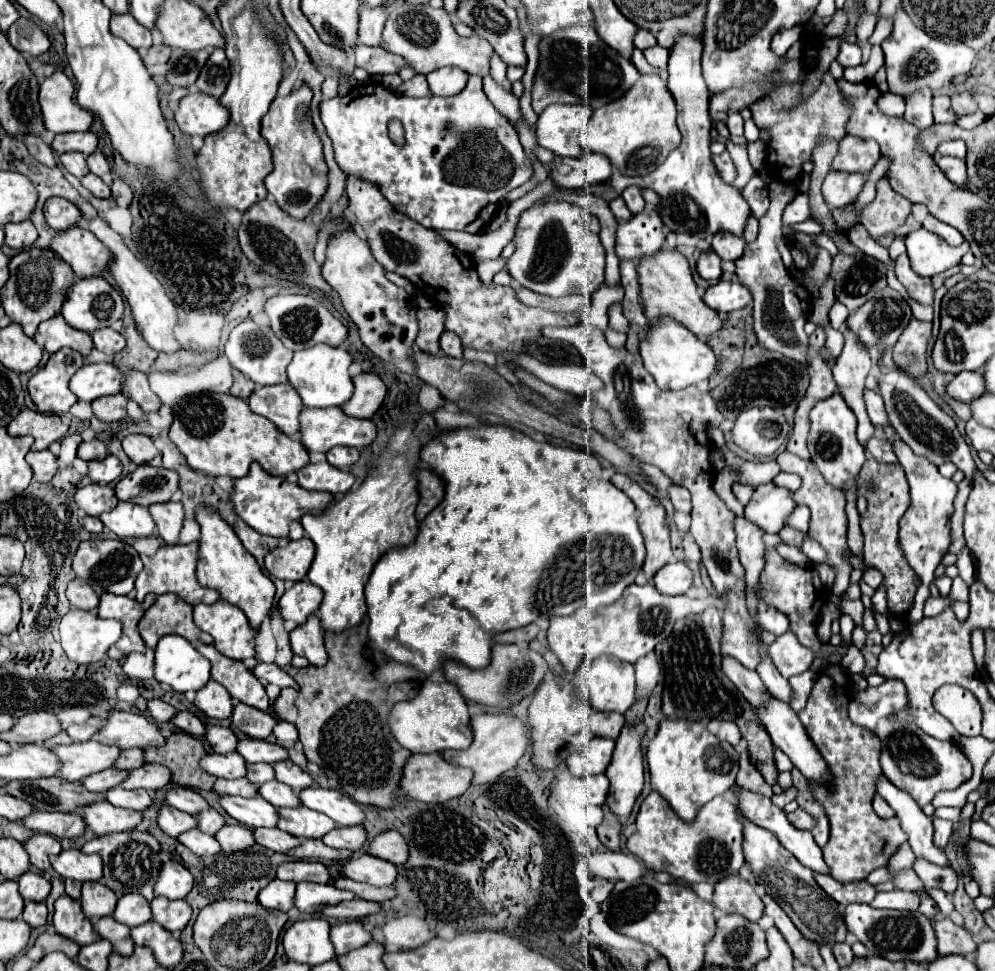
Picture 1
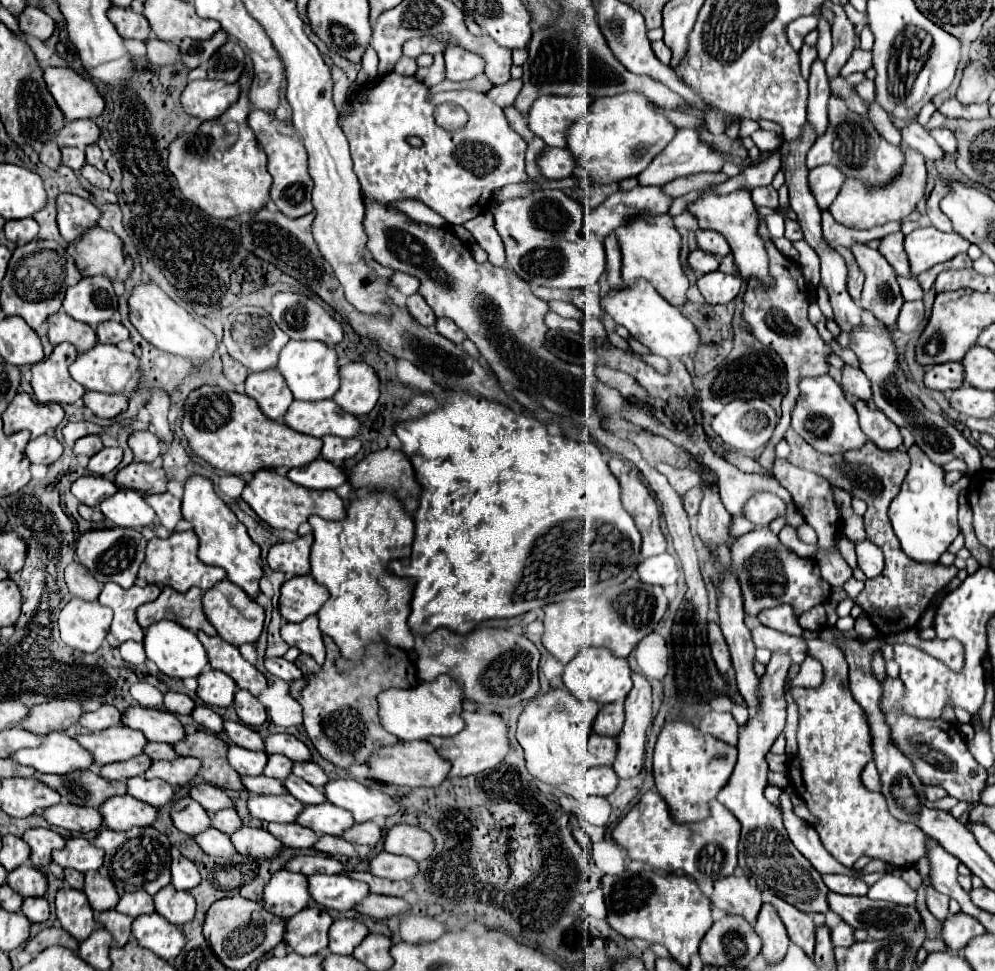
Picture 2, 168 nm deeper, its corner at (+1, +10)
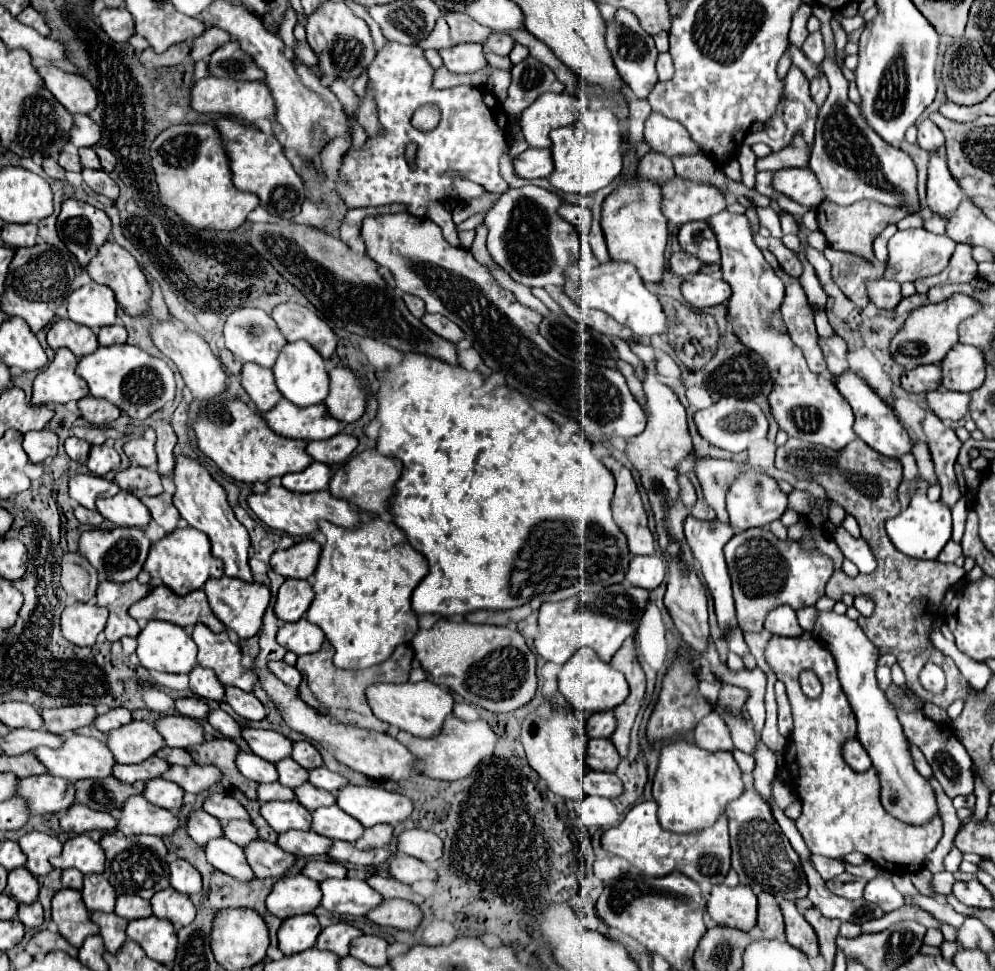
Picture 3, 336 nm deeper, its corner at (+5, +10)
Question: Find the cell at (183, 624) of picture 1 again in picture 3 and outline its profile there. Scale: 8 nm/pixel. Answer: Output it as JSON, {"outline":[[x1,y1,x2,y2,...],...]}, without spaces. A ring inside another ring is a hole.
{"outline":[[157,586,147,598,135,602,129,608,129,614,139,620,167,620,177,626,195,626,197,622,211,628,211,632,223,632,225,624,215,618,209,608,207,596,203,590,193,590,187,596,177,596,167,586]]}

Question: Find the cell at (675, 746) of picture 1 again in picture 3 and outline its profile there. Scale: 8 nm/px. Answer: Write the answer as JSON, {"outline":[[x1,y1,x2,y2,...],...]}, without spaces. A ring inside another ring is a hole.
{"outline":[[673,742,661,748,659,768,653,778,653,800,659,806,659,824,669,832,689,834,713,826,725,814,725,806,745,790,743,774,731,752,707,752,689,742]]}

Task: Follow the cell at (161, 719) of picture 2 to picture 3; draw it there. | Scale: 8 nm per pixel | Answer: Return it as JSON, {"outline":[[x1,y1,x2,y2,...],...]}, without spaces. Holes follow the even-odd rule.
{"outline":[[187,716,159,718,157,730,165,738,165,746,171,746,171,748,189,748,189,746,205,742,201,724]]}

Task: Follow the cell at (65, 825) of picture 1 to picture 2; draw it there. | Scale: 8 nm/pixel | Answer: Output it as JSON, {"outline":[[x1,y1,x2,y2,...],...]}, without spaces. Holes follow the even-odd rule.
{"outline":[[57,804,43,810,43,818,51,826,61,826,65,830,75,832,89,832,99,830,103,824,103,818,99,810,89,806,75,806,75,804]]}

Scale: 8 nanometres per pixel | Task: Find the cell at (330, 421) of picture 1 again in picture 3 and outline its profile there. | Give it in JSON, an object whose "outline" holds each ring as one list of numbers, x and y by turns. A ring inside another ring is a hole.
{"outline":[[283,398,275,408,261,416,275,434,285,438,323,440,341,432,341,422,327,412,325,404,299,408]]}

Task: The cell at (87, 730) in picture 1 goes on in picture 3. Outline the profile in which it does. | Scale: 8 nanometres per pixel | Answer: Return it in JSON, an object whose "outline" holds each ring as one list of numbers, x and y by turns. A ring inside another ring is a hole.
{"outline":[[113,708,113,710,109,710,107,714,103,714,103,716,97,716,97,720,95,720,95,728,99,730,99,732,111,732,111,730,117,730,119,726,125,726,127,722,131,720,131,712,127,710,127,708]]}

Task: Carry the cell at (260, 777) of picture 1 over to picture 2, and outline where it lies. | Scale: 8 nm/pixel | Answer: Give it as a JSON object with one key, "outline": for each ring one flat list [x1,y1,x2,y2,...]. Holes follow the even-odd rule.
{"outline":[[269,754,269,762,265,764,263,774,271,776,271,778,277,778,277,780,285,780,291,774,291,766,293,766,293,762,287,756]]}

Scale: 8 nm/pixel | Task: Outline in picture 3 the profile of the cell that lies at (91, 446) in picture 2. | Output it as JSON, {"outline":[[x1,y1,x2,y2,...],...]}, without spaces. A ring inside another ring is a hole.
{"outline":[[67,438,65,440,65,452,69,454,71,460,77,460,81,464,87,462,87,456,89,456,89,450,91,450,91,444,85,442,85,440,79,440,79,438]]}

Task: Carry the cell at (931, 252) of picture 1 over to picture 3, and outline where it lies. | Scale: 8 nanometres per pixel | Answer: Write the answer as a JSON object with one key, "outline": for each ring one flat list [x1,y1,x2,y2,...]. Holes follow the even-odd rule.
{"outline":[[913,228,913,230,897,230,897,234,889,240,887,250,889,250,889,262,885,264,883,276,903,284,941,272,949,264,949,258,955,250,955,242,949,236,937,236,933,232,927,232,925,228]]}

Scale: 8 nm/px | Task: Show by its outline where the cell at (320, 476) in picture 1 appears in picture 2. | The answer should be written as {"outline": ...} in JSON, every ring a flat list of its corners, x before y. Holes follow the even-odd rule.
{"outline":[[317,458,315,462,309,462,301,468,293,468,287,474,295,484,311,488,311,490,325,490,325,488,337,488,343,482,347,482,347,476,341,468,337,468,333,462,325,458]]}

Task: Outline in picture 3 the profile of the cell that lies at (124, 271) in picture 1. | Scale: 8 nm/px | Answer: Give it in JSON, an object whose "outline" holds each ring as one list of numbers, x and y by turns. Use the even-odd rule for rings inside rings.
{"outline":[[175,318,169,322,159,322,159,324,151,326,151,338,153,338,155,346,167,358,171,358,175,362,175,366,179,368,179,372,195,400,209,402,227,390,227,374,225,374,221,362,213,356,207,342,201,336,197,336,195,332,191,332,183,322,175,320]]}

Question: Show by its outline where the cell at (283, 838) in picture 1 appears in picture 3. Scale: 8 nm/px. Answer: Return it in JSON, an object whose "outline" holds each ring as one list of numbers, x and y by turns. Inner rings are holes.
{"outline":[[289,830,285,834,279,834,279,842,277,842,283,850,295,854,295,856,323,856,327,854,327,848,333,844,333,840,319,836,317,832,309,830]]}

